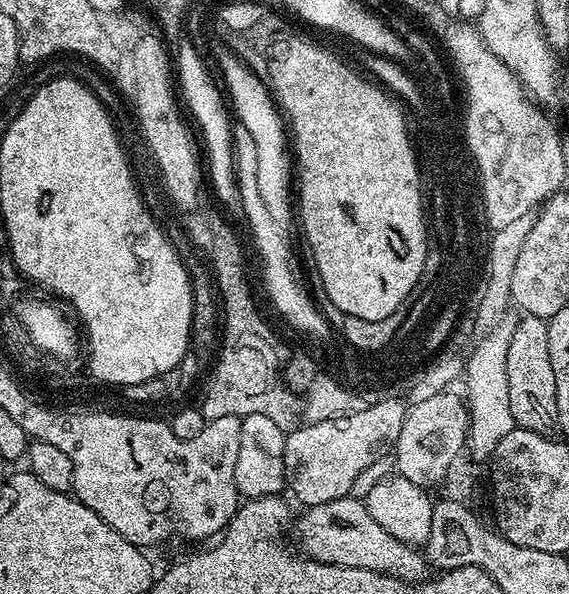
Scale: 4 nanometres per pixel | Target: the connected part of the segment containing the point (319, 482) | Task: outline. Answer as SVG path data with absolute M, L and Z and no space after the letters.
M397 399L376 405L359 415L288 431L285 436L288 489L293 489L294 496L305 508L350 497L359 472L363 472L367 464L375 464L375 460L386 457L396 447L406 413L406 405Z

